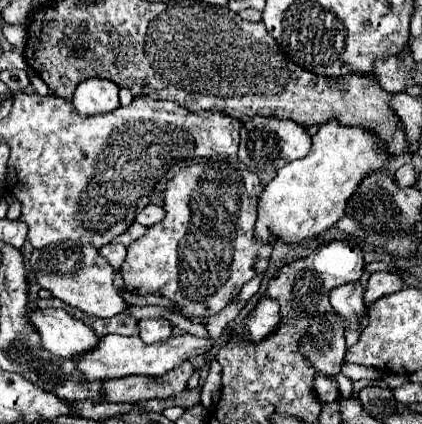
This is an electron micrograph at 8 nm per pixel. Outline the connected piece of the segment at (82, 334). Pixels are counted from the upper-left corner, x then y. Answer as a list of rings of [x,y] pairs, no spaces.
[[[37,309],[31,311],[29,319],[37,327],[43,347],[63,359],[75,359],[99,343],[97,333],[65,309]]]

